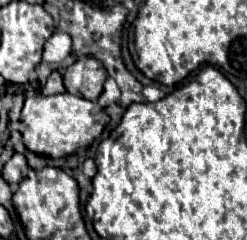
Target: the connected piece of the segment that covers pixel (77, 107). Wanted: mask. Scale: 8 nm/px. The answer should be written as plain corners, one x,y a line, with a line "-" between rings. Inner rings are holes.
69,92
55,96
37,94
33,98
27,98
21,114
23,142
27,150
49,158
63,158
75,154
79,148
89,148
93,140
101,136
107,122
109,116
97,102
73,96

